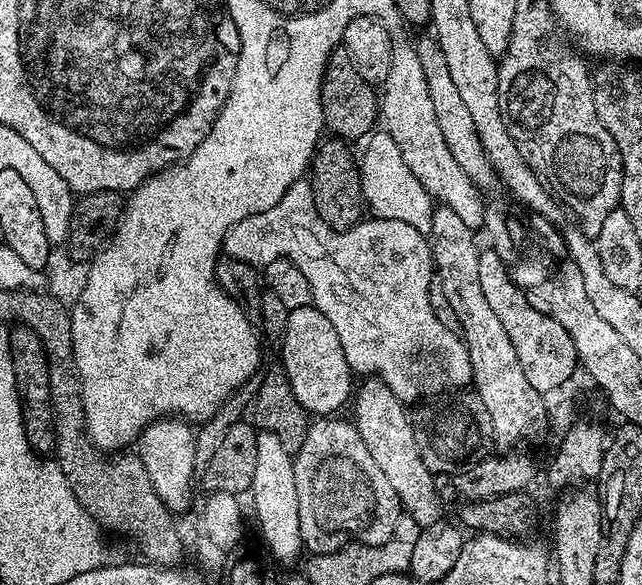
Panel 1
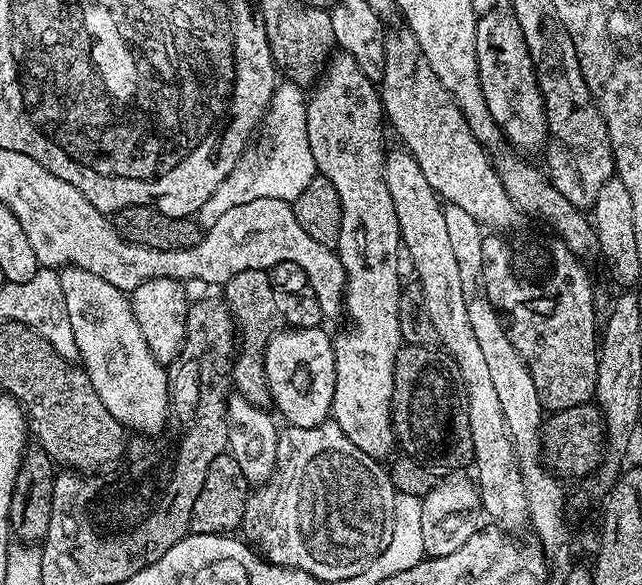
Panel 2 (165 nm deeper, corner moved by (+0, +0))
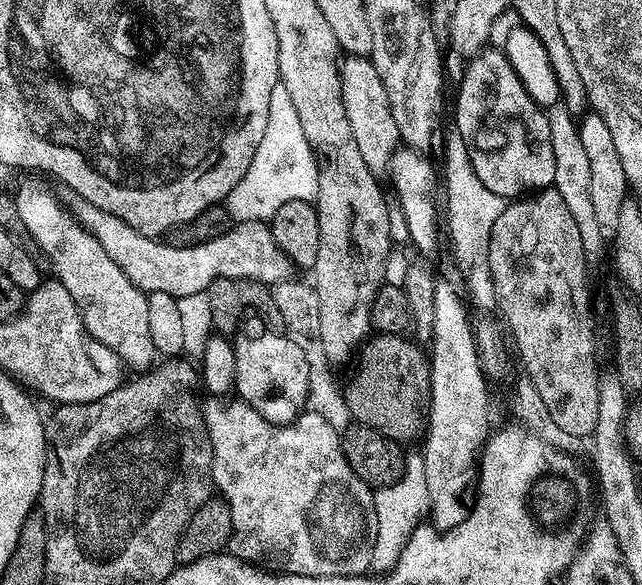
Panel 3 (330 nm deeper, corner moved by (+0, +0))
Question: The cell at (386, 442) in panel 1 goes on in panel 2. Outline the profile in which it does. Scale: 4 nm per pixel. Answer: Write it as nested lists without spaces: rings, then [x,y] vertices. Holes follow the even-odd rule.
[[[337,51],[329,59],[322,75],[317,79],[306,100],[306,134],[310,138],[310,154],[314,154],[317,173],[325,176],[334,186],[334,190],[338,190],[338,202],[342,206],[342,226],[334,245],[334,251],[339,256],[344,267],[344,312],[346,316],[352,319],[352,325],[349,328],[342,329],[338,334],[335,333],[332,341],[334,346],[334,402],[332,403],[331,419],[342,430],[342,434],[346,434],[346,438],[350,438],[350,442],[354,442],[354,446],[358,446],[366,454],[370,454],[375,460],[379,461],[383,461],[385,459],[384,456],[389,455],[388,457],[391,457],[394,449],[397,447],[396,433],[392,431],[392,386],[394,384],[394,362],[396,361],[398,350],[402,347],[402,330],[398,326],[398,306],[400,305],[400,297],[402,295],[402,283],[397,269],[402,245],[400,243],[398,214],[394,214],[394,202],[390,199],[390,190],[386,190],[386,182],[384,181],[386,148],[380,145],[384,140],[384,132],[380,127],[385,127],[385,124],[384,107],[381,104],[377,85],[370,78],[366,78],[366,74],[362,74],[362,70],[358,70],[358,62],[354,62],[354,58],[350,58],[350,54]]]

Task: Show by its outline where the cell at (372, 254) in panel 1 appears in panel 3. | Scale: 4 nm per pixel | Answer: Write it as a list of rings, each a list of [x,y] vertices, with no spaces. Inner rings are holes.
[[[68,190],[64,194],[63,203],[76,221],[96,239],[106,254],[110,254],[110,258],[114,258],[114,262],[118,262],[118,270],[122,270],[122,274],[126,274],[126,278],[130,278],[130,282],[134,282],[134,286],[146,294],[157,292],[183,298],[207,292],[218,278],[246,278],[271,286],[282,282],[289,275],[289,256],[272,237],[271,227],[259,219],[233,223],[226,234],[210,242],[178,248],[171,242],[160,244],[164,242],[143,236],[122,222],[122,218],[94,206],[76,191]]]

